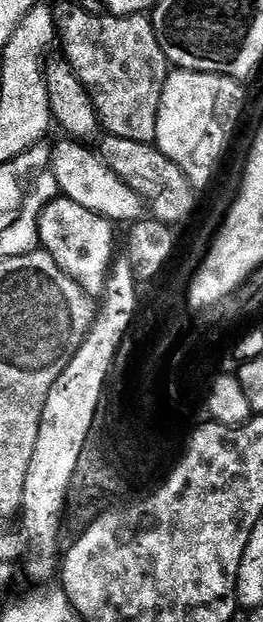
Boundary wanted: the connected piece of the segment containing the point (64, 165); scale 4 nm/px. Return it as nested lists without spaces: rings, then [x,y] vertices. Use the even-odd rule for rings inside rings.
[[[65,139],[59,146],[53,149],[53,174],[62,196],[69,198],[71,201],[82,205],[83,207],[96,211],[109,219],[115,217],[129,217],[133,213],[133,201],[135,194],[130,187],[120,179],[115,172],[110,169],[108,164],[93,150],[89,151],[84,144],[73,139]]]

